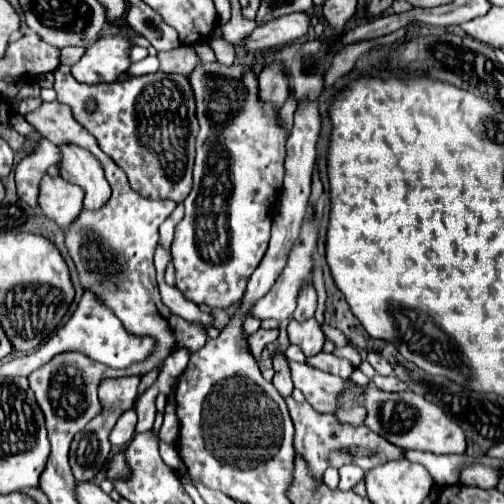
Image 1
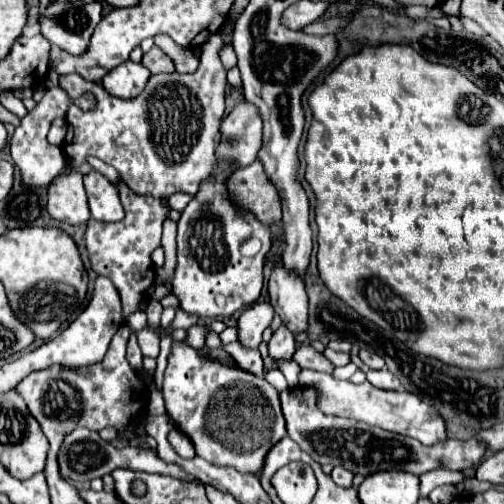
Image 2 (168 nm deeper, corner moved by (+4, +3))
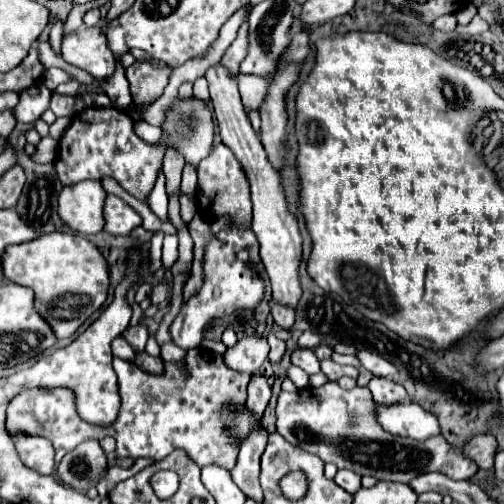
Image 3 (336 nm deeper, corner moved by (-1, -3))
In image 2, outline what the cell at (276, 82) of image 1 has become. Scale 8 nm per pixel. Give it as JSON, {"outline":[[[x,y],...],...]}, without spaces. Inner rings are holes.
{"outline":[[[241,99],[221,123],[221,143],[217,145],[217,155],[235,159],[237,167],[253,163],[259,151],[259,141],[263,141],[261,123],[263,121],[259,113],[255,113],[255,105],[247,105],[247,99]]]}

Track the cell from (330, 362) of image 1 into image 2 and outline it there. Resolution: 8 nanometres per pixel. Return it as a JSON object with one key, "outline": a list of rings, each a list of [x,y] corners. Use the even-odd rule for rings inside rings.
{"outline":[[[303,343],[301,347],[297,347],[293,359],[303,369],[313,369],[313,371],[323,371],[323,373],[333,373],[333,369],[335,369],[331,365],[331,361],[327,361],[327,357],[323,357],[323,353],[315,351],[309,343]]]}

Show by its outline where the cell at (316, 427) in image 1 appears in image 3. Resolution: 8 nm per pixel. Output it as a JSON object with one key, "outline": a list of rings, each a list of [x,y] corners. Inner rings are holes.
{"outline":[[[328,381],[326,385],[314,389],[306,387],[296,393],[286,393],[282,391],[278,395],[276,403],[276,431],[292,445],[298,445],[306,449],[308,453],[318,455],[324,463],[334,463],[338,469],[352,469],[358,475],[372,475],[376,479],[384,481],[398,481],[398,483],[408,483],[410,479],[428,473],[428,471],[438,471],[448,475],[450,479],[470,479],[478,467],[472,463],[472,459],[464,457],[460,449],[448,445],[442,435],[430,437],[426,441],[416,441],[400,435],[392,435],[376,423],[376,403],[372,399],[372,393],[368,387],[354,387],[352,391],[344,391],[338,383]]]}

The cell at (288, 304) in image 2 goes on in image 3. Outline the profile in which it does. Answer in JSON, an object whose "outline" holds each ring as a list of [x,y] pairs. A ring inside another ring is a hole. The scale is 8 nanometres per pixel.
{"outline":[[[222,63],[208,67],[204,77],[208,79],[210,99],[212,99],[216,119],[218,119],[222,143],[228,145],[228,149],[232,149],[234,157],[242,165],[242,169],[248,177],[248,183],[250,183],[250,199],[252,199],[252,207],[254,207],[252,229],[260,241],[260,257],[262,257],[264,269],[270,277],[270,283],[272,283],[272,297],[276,301],[280,301],[282,305],[296,307],[298,299],[302,295],[300,281],[298,281],[298,265],[300,265],[300,257],[302,257],[302,237],[300,237],[298,221],[292,213],[288,213],[280,177],[274,171],[272,163],[268,163],[268,155],[262,147],[258,135],[254,133],[248,115],[242,109],[238,81],[232,79],[232,75],[228,75],[228,69]]]}

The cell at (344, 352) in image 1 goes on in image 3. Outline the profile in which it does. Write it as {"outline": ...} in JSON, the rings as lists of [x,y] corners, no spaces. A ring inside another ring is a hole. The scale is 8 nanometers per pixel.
{"outline":[[[326,359],[320,363],[320,369],[326,373],[326,377],[358,377],[358,369],[356,367],[348,367],[348,365],[338,365],[332,359]]]}

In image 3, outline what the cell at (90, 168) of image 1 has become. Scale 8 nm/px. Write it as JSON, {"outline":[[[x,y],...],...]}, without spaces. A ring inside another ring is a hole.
{"outline":[[[108,195],[104,217],[106,217],[104,231],[108,231],[110,235],[128,237],[132,233],[132,229],[142,225],[142,217],[124,199],[120,199],[116,195]]]}

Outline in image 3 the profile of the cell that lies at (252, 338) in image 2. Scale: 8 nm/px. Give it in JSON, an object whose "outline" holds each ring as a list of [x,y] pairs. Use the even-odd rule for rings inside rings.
{"outline":[[[256,335],[240,339],[234,347],[230,347],[224,353],[226,367],[248,375],[256,373],[266,359],[268,359],[268,343],[264,337],[256,337]]]}

